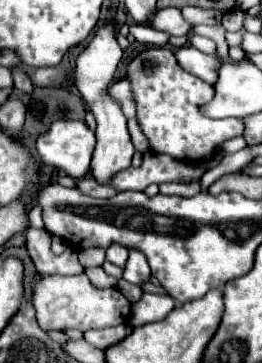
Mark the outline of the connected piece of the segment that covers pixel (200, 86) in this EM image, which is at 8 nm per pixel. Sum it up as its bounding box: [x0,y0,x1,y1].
[125,47,245,161]

